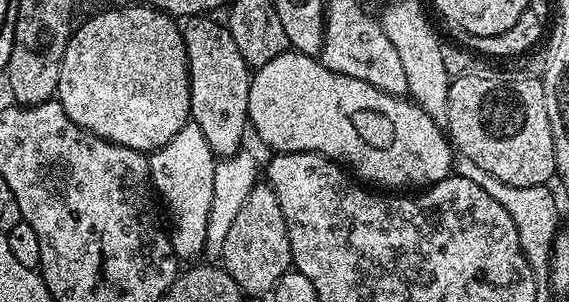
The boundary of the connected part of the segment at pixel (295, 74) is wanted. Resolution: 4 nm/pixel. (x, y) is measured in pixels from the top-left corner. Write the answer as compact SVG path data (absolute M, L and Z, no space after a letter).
M295 50L278 54L251 73L248 119L251 131L256 131L257 138L273 153L317 152L335 160L365 185L380 190L423 190L454 172L454 149L445 129L411 99L391 96L370 86L370 82L338 74L317 57Z

